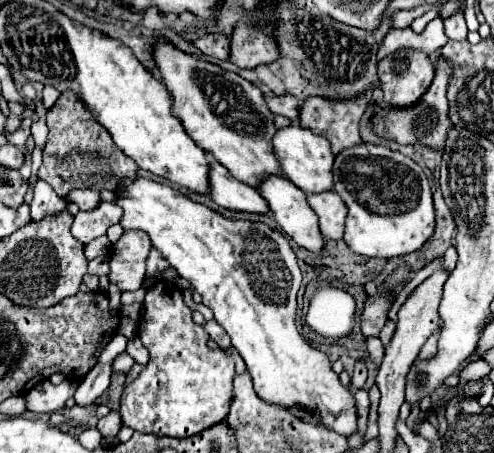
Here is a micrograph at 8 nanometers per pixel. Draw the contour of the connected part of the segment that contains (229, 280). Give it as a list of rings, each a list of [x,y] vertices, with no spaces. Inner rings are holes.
[[[137,176],[133,180],[125,180],[115,202],[123,208],[121,226],[141,228],[149,234],[153,246],[161,252],[161,256],[177,270],[181,278],[185,278],[195,292],[203,296],[203,304],[213,310],[215,320],[225,328],[231,338],[231,344],[245,360],[257,394],[269,402],[285,408],[301,406],[307,412],[321,414],[323,424],[333,428],[335,432],[349,436],[355,432],[355,400],[339,382],[339,376],[331,370],[331,362],[327,354],[311,348],[297,328],[295,328],[295,308],[297,308],[297,290],[301,284],[301,270],[297,264],[297,256],[289,246],[289,240],[279,232],[269,228],[263,222],[251,220],[235,220],[225,218],[223,214],[191,200],[181,194],[177,188],[169,184]]]

